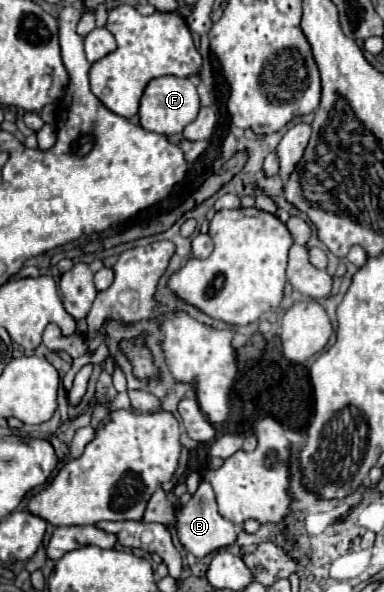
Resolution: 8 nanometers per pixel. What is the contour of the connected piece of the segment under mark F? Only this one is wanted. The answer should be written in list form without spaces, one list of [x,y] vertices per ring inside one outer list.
[[[161,76],[147,84],[141,106],[139,106],[139,118],[141,126],[149,132],[157,134],[181,134],[187,124],[191,124],[199,114],[199,94],[195,84],[189,78],[177,78],[177,76]]]

